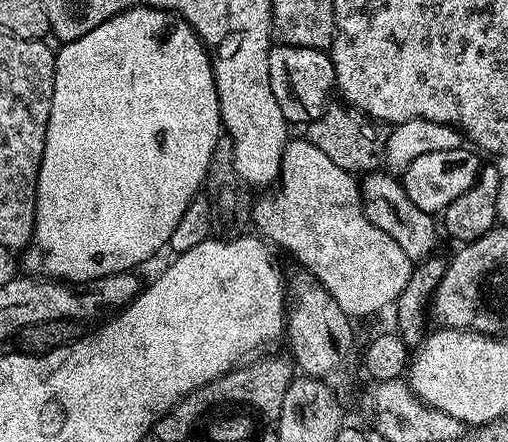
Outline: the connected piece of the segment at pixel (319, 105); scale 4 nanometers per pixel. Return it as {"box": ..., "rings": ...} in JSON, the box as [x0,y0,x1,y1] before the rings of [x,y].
{"box":[269,44,336,124],"rings":[[[276,44],[269,49],[270,56],[270,88],[274,88],[274,100],[278,100],[278,108],[282,108],[282,116],[286,116],[289,124],[307,124],[318,120],[322,112],[330,104],[328,98],[334,94],[336,73],[331,57],[323,50],[286,46]]]}

